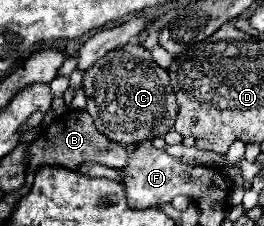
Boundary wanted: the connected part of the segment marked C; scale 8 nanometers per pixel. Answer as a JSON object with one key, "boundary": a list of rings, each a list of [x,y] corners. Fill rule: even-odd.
{"boundary":[[[140,44],[120,46],[100,58],[84,74],[84,90],[88,98],[86,110],[92,116],[96,130],[120,146],[136,146],[144,140],[164,136],[174,128],[178,102],[168,72],[160,68]]]}

